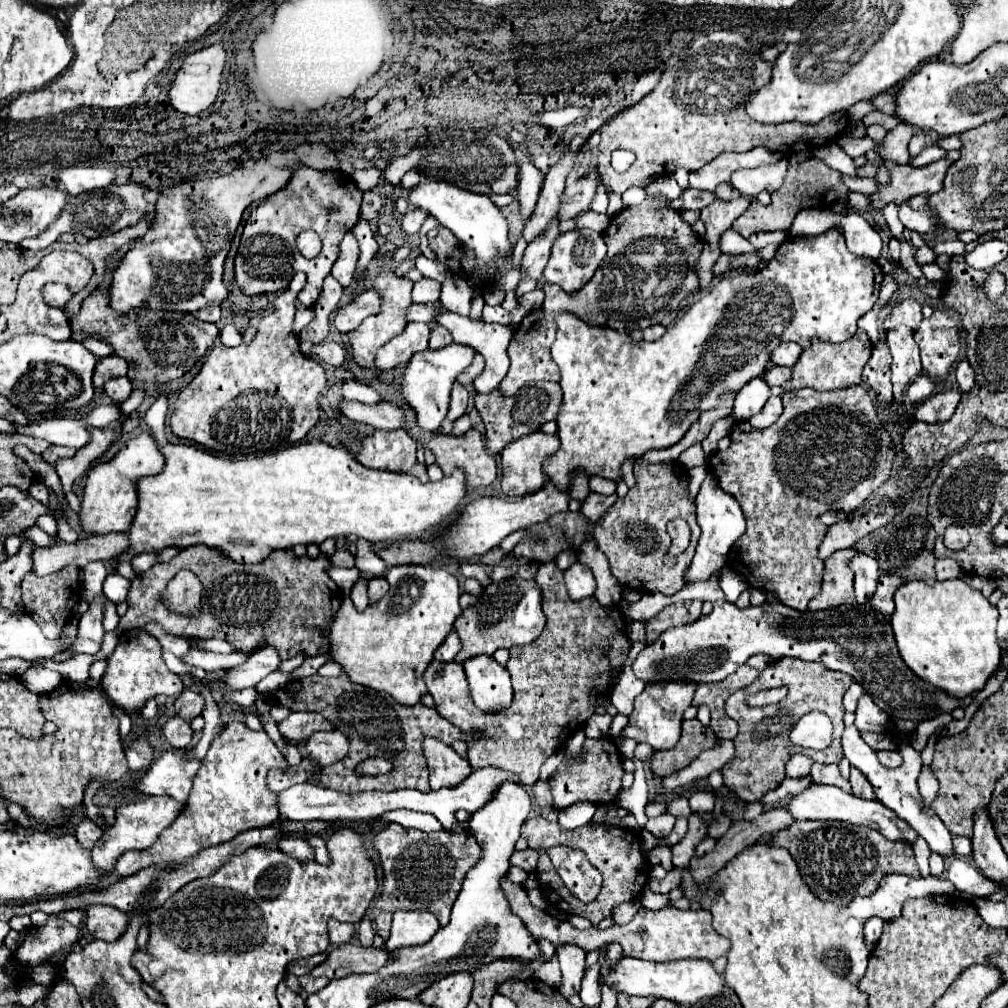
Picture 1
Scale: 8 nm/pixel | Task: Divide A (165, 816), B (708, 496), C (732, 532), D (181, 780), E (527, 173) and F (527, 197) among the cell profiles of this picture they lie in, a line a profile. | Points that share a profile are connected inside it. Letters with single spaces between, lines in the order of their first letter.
A
B C
D
E F

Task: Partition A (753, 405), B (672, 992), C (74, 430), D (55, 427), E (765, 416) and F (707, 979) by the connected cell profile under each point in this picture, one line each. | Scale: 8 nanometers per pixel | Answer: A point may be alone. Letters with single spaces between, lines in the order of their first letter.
A
B F
C D
E

